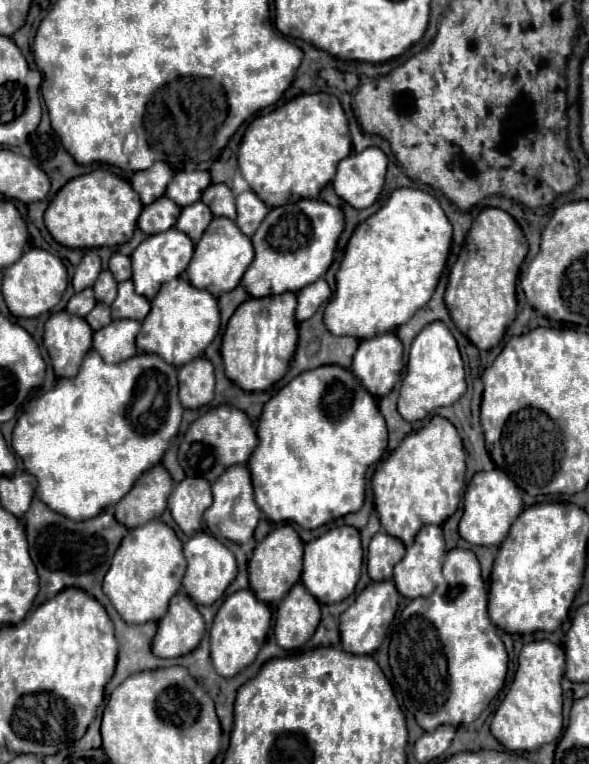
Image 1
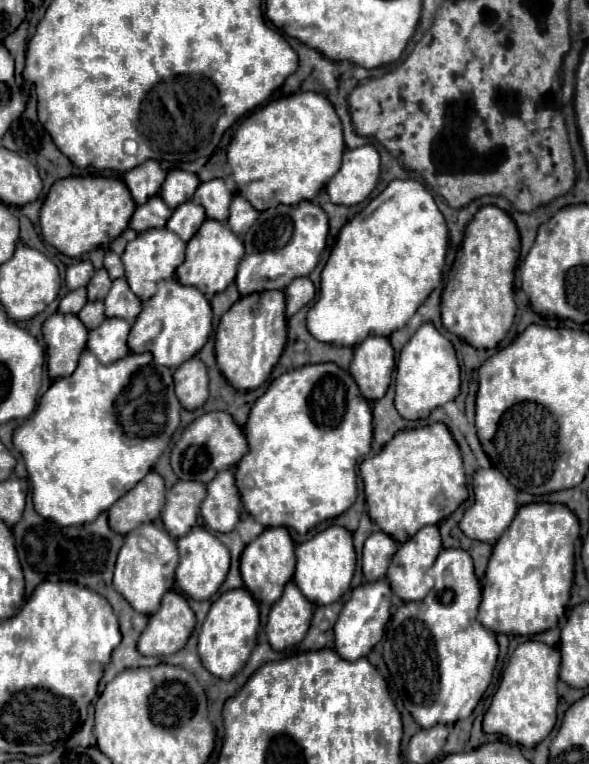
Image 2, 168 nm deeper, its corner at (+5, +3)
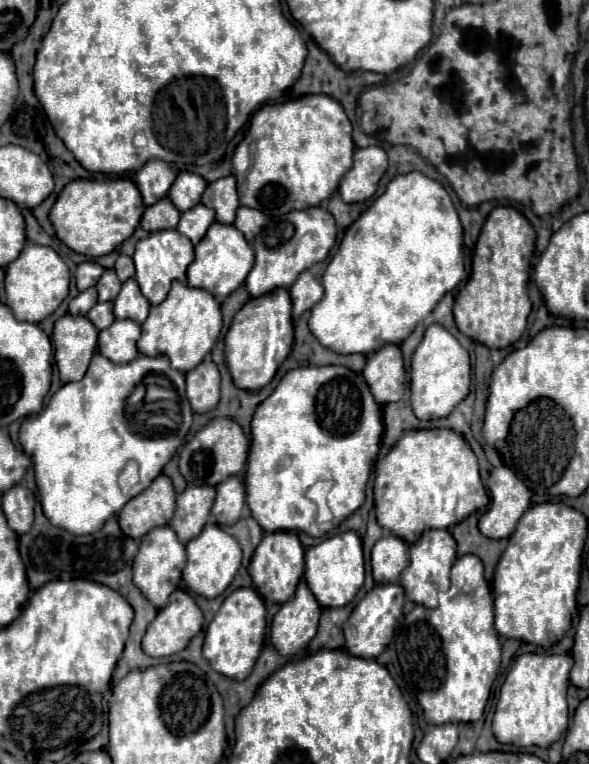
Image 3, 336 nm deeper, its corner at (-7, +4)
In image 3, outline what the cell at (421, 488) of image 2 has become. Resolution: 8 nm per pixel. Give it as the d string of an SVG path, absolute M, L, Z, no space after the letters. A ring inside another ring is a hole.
M420 429L404 433L404 437L392 447L392 451L376 463L374 479L374 513L382 529L404 539L408 545L416 543L426 529L448 529L460 523L468 515L488 505L488 493L480 481L478 461L470 445L462 435L452 429Z

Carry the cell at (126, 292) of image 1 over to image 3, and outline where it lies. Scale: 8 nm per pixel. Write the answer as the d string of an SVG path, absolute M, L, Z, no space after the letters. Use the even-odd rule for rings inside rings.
M128 279L122 283L122 291L118 293L114 301L114 315L116 319L132 319L138 325L142 325L148 317L150 303L148 299L140 293L140 287L136 285L134 279Z

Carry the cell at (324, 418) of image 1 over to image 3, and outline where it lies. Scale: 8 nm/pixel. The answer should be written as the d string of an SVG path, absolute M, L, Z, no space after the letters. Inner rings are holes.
M328 365L328 367L298 367L298 369L292 369L288 371L278 387L272 391L272 395L268 399L264 399L254 417L252 417L252 443L250 443L250 455L248 455L248 467L246 467L246 479L244 479L244 485L246 485L246 503L254 515L254 519L260 523L260 527L268 533L274 533L274 531L304 531L306 535L310 537L322 537L324 533L328 533L330 529L338 527L348 515L352 515L362 503L364 503L364 489L366 489L366 483L368 483L368 477L370 477L370 471L372 471L372 465L378 457L378 451L380 451L380 437L382 437L382 407L374 401L364 377L360 373L354 373L350 371L348 367L340 367L340 365ZM318 481L330 481L332 483L332 489L328 493L328 507L332 509L332 519L330 521L324 521L324 523L318 523L316 521L316 505L312 505L312 501L306 497L306 491L318 483Z

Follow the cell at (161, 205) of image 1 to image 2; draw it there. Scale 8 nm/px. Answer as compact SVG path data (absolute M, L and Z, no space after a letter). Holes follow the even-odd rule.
M160 196L150 198L144 206L136 206L134 216L130 220L130 228L136 232L146 232L150 228L164 228L170 214L172 208L168 208Z

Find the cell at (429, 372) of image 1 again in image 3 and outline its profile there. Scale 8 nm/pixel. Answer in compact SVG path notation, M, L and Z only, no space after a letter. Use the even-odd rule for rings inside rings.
M430 325L420 341L418 349L412 355L412 409L420 419L442 419L452 413L452 409L468 395L472 381L470 355L458 343L454 335L450 335L442 325Z

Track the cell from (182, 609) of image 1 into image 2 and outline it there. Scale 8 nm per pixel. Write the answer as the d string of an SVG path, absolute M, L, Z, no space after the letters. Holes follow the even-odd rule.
M170 590L162 598L162 606L150 616L138 640L138 652L144 656L176 654L188 642L196 626L196 616L180 592Z

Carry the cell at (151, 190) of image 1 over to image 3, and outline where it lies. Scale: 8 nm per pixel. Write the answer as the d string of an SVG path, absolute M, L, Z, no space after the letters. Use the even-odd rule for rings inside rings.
M148 161L138 173L136 173L136 185L142 193L144 205L154 205L162 197L168 195L168 189L172 181L176 179L176 173L166 161Z

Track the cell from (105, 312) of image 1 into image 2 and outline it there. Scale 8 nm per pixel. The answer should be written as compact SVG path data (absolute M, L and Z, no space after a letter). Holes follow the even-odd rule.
M96 300L96 302L88 302L84 306L84 310L80 310L78 318L84 322L84 326L88 330L94 330L96 326L100 326L100 322L106 318L104 316L104 302L102 300Z

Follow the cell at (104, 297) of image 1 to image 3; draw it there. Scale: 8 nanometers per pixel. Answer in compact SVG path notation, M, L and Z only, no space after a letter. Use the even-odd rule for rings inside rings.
M106 269L102 273L102 277L98 279L96 283L96 289L98 289L98 301L114 301L116 295L120 293L120 279L116 277L116 271L114 269Z

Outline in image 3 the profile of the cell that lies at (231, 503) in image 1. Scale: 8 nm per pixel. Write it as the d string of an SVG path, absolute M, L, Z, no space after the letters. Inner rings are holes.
M228 477L228 481L216 487L216 501L212 515L220 525L234 525L240 519L244 507L244 483L240 477Z

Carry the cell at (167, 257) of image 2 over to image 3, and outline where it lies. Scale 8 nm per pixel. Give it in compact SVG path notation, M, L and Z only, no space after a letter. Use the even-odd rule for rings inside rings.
M176 229L156 231L156 233L150 233L146 239L138 241L136 253L132 259L136 265L134 279L138 281L140 291L152 305L158 305L166 299L172 281L186 283L186 269L194 261L194 245L188 241L188 237L180 235Z

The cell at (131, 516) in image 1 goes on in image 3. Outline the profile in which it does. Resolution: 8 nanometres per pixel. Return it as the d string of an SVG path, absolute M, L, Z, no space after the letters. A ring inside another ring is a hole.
M166 475L156 477L144 493L136 495L118 515L120 529L126 537L140 539L150 529L166 525L176 509L176 491Z

